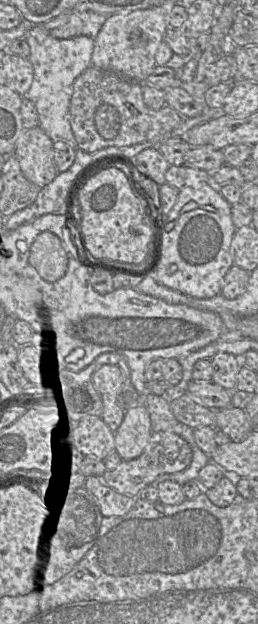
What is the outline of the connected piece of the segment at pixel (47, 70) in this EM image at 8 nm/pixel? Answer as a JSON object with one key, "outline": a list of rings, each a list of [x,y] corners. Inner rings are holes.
{"outline":[[[35,24],[26,34],[25,40],[30,47],[28,59],[34,69],[34,78],[24,96],[34,103],[39,116],[39,127],[53,142],[63,141],[77,148],[69,121],[70,100],[76,78],[92,66],[94,39],[83,35],[69,39],[55,38],[42,24]]]}

